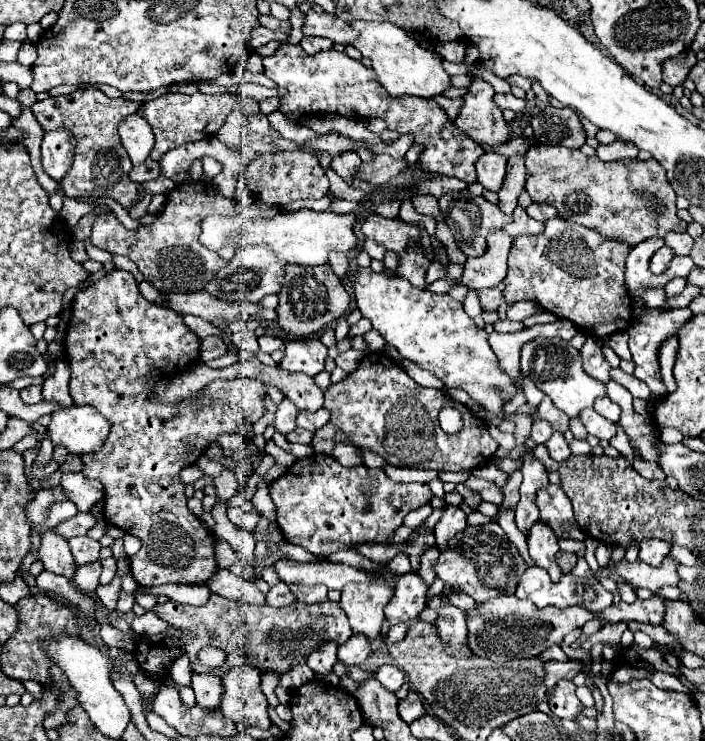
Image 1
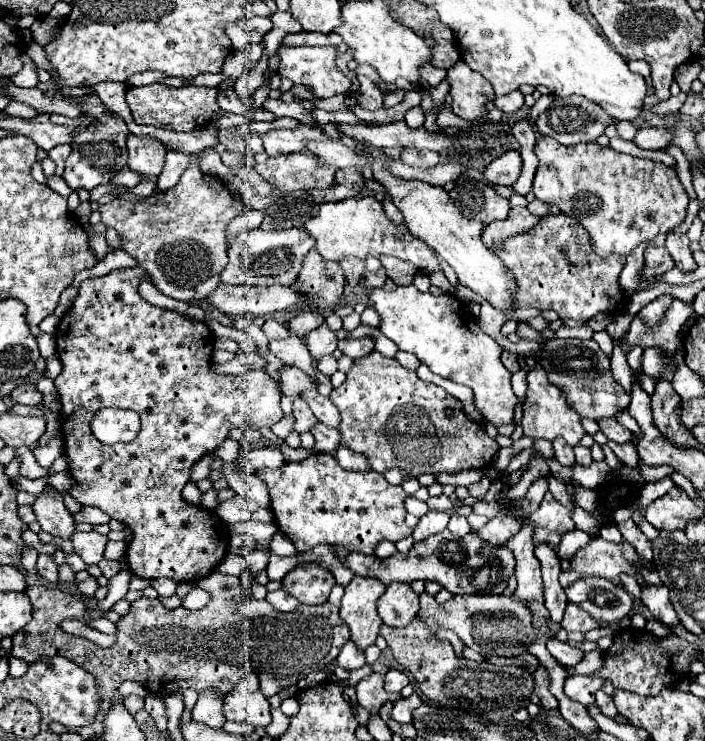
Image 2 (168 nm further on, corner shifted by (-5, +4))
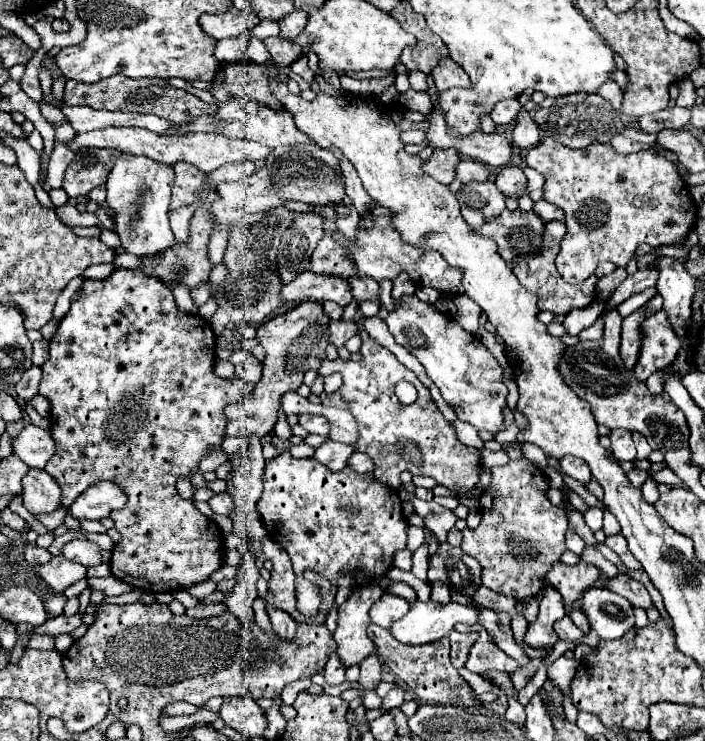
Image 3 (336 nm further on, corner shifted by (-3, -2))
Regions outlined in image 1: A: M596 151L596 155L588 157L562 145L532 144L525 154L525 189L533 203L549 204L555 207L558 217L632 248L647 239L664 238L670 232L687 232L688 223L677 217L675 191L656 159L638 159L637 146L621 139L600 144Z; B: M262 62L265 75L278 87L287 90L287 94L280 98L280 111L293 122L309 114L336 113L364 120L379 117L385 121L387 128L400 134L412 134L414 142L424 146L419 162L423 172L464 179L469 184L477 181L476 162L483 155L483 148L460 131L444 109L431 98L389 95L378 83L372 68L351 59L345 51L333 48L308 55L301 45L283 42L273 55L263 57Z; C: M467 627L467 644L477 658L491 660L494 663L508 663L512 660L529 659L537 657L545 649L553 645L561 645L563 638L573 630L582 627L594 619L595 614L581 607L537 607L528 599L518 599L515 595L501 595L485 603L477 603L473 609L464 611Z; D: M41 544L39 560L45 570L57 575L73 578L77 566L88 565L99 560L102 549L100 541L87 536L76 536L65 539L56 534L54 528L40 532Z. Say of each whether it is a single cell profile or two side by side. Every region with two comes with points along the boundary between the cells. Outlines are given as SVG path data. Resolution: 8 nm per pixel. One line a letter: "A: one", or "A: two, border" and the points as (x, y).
A: two, border (596, 154), (603, 160), (636, 158)
B: one
C: one
D: two, border (68, 539), (67, 542), (76, 566)

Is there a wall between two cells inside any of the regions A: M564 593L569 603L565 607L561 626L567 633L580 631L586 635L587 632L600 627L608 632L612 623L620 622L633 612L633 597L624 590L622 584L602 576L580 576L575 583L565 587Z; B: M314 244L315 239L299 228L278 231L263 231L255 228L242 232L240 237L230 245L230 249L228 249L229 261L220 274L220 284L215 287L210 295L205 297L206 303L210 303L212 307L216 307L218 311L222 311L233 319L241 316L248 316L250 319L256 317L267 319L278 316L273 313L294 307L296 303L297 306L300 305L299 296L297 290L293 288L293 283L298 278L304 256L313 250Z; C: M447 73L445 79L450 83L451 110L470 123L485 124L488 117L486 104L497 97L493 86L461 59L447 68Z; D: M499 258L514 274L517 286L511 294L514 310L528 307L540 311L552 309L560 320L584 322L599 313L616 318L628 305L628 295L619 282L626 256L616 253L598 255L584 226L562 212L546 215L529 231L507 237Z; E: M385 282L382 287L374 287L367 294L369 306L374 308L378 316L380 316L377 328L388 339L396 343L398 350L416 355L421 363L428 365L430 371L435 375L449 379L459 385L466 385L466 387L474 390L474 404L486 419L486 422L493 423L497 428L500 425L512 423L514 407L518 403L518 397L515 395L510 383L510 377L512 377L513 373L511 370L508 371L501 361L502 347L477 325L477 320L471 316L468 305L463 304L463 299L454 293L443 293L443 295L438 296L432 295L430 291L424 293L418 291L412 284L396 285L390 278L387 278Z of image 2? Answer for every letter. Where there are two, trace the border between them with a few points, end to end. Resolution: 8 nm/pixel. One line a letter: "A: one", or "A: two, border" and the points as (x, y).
A: two, border (569, 602), (574, 602), (589, 612), (601, 626)
B: two, border (220, 282), (225, 284), (263, 286), (277, 284), (292, 286)
C: one
D: one
E: one

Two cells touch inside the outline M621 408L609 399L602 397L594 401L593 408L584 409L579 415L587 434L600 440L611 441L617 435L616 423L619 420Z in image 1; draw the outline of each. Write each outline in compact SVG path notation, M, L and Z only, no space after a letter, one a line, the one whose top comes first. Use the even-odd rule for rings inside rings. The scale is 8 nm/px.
M608 397L596 399L596 401L594 401L593 408L595 408L595 411L597 411L599 415L602 415L612 423L616 424L619 420L621 408L619 408L617 403L614 403Z
M595 408L584 409L578 418L587 430L587 434L593 435L600 440L611 441L617 435L616 424L599 415Z

